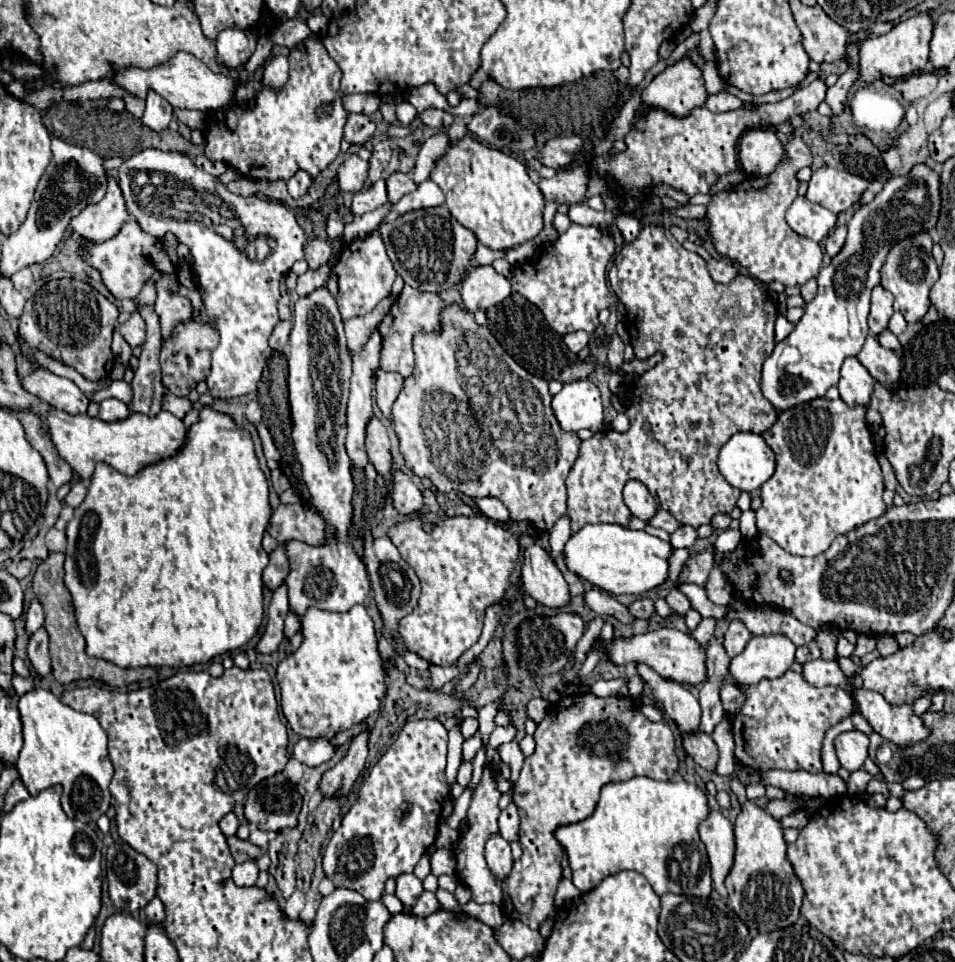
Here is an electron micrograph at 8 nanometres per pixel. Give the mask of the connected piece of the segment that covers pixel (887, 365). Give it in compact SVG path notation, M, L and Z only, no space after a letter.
M868 334L864 348L858 354L858 360L866 366L866 370L876 378L878 382L884 382L886 386L894 386L900 380L900 358L892 352L880 346L878 338L874 334Z

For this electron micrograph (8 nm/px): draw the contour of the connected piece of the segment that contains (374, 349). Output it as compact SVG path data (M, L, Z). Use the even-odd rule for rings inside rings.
M374 330L364 344L360 352L354 354L354 372L350 378L350 400L348 400L348 436L346 436L346 450L356 468L364 468L368 464L368 456L364 450L364 426L368 424L368 418L372 418L372 388L376 370L380 368L380 350L382 350L382 334L380 330Z

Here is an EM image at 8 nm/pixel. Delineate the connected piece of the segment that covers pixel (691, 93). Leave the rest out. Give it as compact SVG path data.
M680 60L660 72L642 92L640 118L646 108L660 108L676 118L686 118L694 108L706 104L706 90L700 78L700 68L690 60Z

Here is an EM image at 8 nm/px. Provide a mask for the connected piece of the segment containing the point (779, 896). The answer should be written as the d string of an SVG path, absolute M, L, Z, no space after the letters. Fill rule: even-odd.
M735 774L729 776L730 788L738 796L741 811L734 822L736 854L734 866L726 878L726 890L732 910L752 932L772 932L784 926L792 926L800 916L804 888L794 874L792 864L786 856L784 828L780 820L772 818L766 810L758 808L746 797L746 786Z

